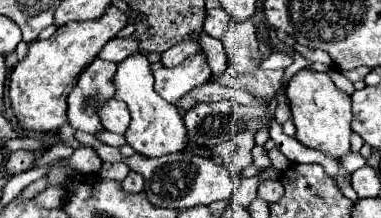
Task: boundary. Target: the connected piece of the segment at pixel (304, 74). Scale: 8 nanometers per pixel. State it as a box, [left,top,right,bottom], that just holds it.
[286,70,352,160]

